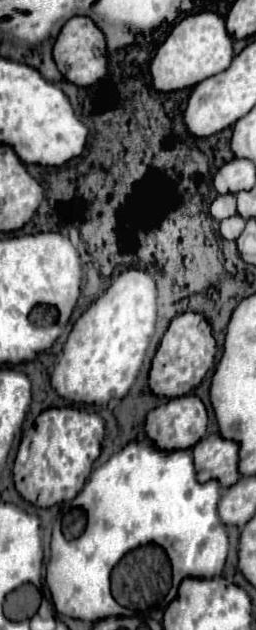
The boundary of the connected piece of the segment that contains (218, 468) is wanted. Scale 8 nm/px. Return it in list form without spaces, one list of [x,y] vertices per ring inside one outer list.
[[[218,433],[204,437],[192,449],[196,479],[206,483],[216,479],[224,489],[238,481],[238,445]]]

